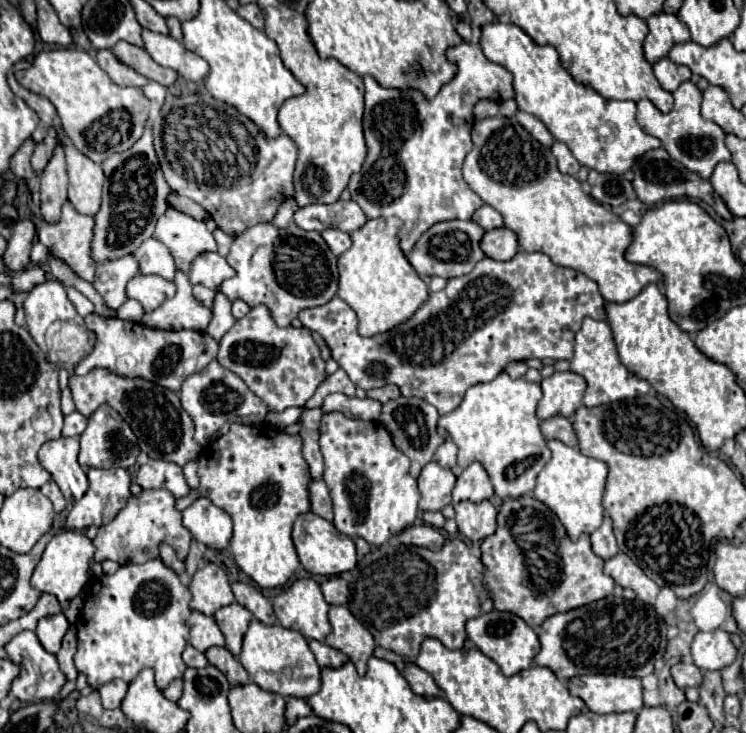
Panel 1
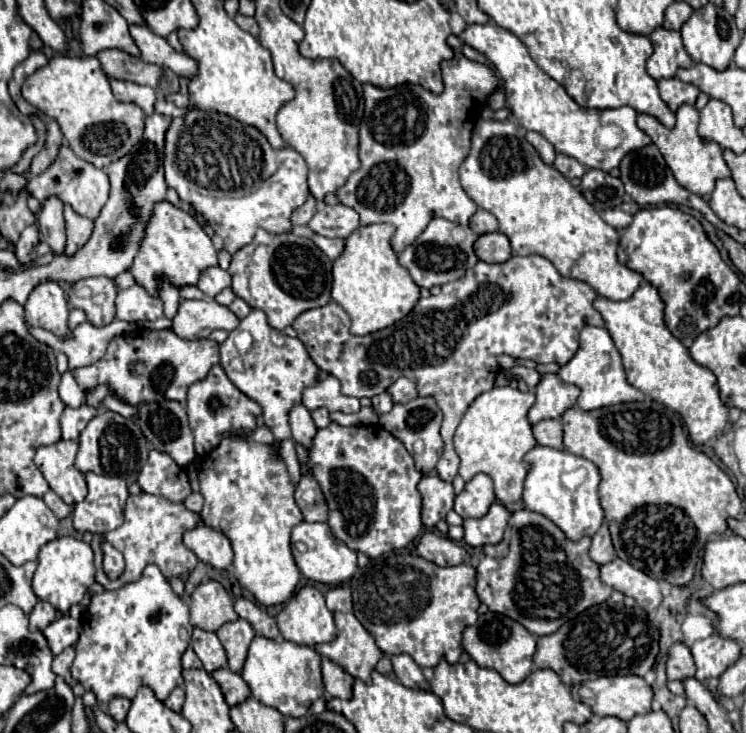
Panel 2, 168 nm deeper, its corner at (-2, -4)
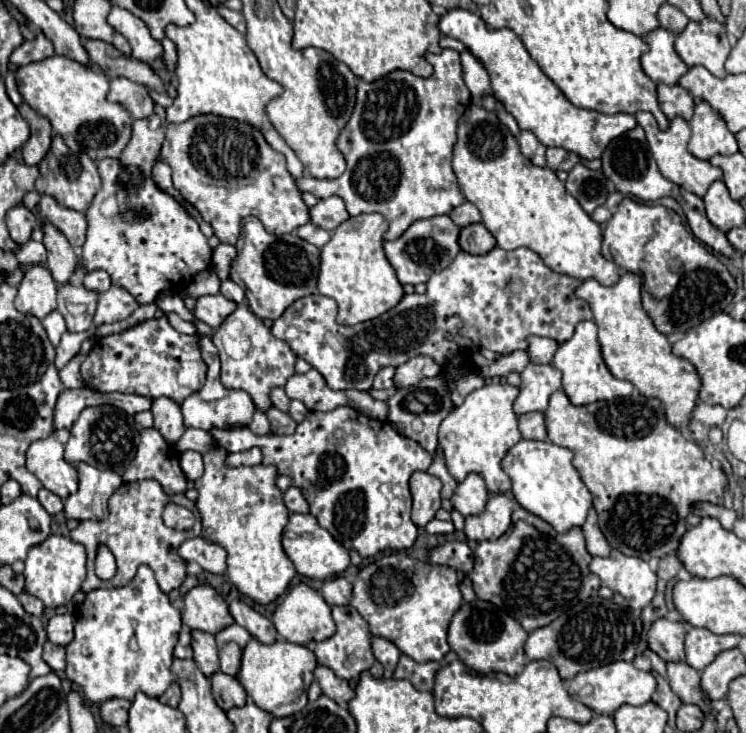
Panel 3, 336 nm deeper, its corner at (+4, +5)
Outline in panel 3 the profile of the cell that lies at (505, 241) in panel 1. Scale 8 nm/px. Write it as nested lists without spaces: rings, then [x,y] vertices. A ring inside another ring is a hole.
[[[474,223],[468,225],[460,231],[460,247],[466,253],[472,255],[486,255],[488,251],[492,251],[496,247],[496,239],[494,235],[482,225],[482,223]]]

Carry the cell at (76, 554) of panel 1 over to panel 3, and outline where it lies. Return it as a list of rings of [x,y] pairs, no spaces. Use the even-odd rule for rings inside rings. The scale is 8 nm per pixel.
[[[50,535],[44,543],[30,547],[26,557],[24,577],[26,577],[26,591],[38,597],[46,607],[56,609],[60,605],[68,605],[86,579],[84,547],[80,543],[72,543],[72,539],[64,535]]]

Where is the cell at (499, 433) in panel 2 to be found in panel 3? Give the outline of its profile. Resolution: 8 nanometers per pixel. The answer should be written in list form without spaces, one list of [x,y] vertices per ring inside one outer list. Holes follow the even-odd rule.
[[[502,381],[488,383],[472,391],[466,401],[460,407],[454,407],[442,421],[438,447],[444,451],[448,471],[456,481],[464,481],[468,473],[478,473],[484,477],[490,493],[506,493],[512,489],[512,481],[502,469],[502,459],[522,439],[518,431],[518,415],[512,409],[518,391],[518,387]]]

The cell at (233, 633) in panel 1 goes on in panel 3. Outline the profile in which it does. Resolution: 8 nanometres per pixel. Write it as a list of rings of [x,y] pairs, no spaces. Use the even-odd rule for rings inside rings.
[[[232,623],[216,633],[218,653],[220,653],[220,669],[228,675],[238,675],[240,669],[240,657],[246,647],[246,643],[252,639],[252,635],[240,627],[238,623]]]

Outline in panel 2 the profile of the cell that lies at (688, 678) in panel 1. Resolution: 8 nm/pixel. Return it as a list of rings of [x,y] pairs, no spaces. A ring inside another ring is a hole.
[[[674,642],[668,648],[668,662],[666,662],[668,680],[684,680],[686,676],[696,674],[696,666],[690,654],[690,648],[684,642]]]

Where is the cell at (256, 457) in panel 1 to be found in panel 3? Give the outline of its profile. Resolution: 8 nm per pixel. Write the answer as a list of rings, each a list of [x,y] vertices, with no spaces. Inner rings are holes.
[[[212,447],[208,453],[204,453],[204,475],[196,479],[196,507],[202,515],[202,537],[208,541],[214,541],[222,545],[227,551],[228,579],[236,585],[236,589],[254,599],[256,603],[270,603],[278,599],[282,593],[286,593],[292,577],[296,575],[296,569],[288,555],[282,549],[282,531],[288,523],[290,511],[284,505],[284,493],[276,487],[278,471],[272,465],[254,465],[254,467],[230,467],[226,465],[228,451],[222,447]]]

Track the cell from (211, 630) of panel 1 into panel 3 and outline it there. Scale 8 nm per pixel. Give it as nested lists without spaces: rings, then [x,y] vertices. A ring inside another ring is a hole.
[[[192,631],[192,649],[194,649],[194,661],[206,677],[210,677],[220,669],[218,649],[212,633]]]

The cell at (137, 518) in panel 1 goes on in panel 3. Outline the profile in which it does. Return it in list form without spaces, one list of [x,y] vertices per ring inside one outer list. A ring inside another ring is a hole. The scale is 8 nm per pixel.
[[[134,481],[134,483],[124,483],[110,499],[110,515],[102,521],[80,521],[80,525],[70,533],[70,539],[76,543],[82,543],[86,547],[86,557],[88,557],[88,577],[82,585],[82,591],[88,593],[92,589],[114,589],[114,587],[122,587],[126,583],[132,581],[132,577],[136,575],[136,569],[140,565],[148,565],[154,575],[156,581],[160,585],[160,589],[164,593],[170,593],[172,589],[178,589],[180,583],[186,577],[186,561],[180,559],[178,555],[178,545],[190,537],[200,535],[200,513],[196,509],[196,503],[190,501],[186,495],[174,495],[168,497],[160,483],[156,481]],[[168,501],[174,501],[186,509],[190,509],[196,515],[196,525],[188,531],[178,531],[178,529],[170,529],[162,523],[162,509],[166,507]],[[98,543],[106,543],[110,547],[110,551],[116,557],[118,563],[118,571],[112,577],[112,581],[102,581],[96,577],[94,573],[94,557],[96,557],[96,545]]]

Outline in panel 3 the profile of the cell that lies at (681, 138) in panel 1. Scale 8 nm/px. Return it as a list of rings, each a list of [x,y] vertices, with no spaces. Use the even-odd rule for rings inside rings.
[[[638,111],[638,113],[636,113],[636,121],[638,121],[638,125],[646,131],[646,139],[648,139],[650,151],[652,151],[656,163],[658,163],[660,173],[662,173],[668,181],[680,185],[680,187],[686,189],[686,191],[696,193],[698,197],[704,197],[704,193],[708,191],[708,187],[710,187],[716,179],[722,179],[720,167],[712,167],[710,161],[696,159],[696,157],[688,151],[690,127],[688,127],[688,123],[686,123],[682,117],[674,117],[674,119],[670,121],[670,127],[668,127],[666,131],[660,131],[656,119],[654,119],[650,113],[644,113],[644,111]]]

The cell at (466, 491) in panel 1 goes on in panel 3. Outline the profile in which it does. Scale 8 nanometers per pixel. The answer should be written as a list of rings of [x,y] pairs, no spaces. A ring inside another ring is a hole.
[[[470,473],[462,483],[458,483],[454,495],[452,495],[452,505],[458,509],[464,517],[468,515],[480,515],[484,511],[484,505],[488,501],[488,489],[484,485],[484,479],[476,473]]]

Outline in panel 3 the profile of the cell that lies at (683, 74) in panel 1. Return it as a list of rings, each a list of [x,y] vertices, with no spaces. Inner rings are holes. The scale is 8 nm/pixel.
[[[658,85],[658,101],[668,119],[674,119],[676,115],[684,117],[690,121],[692,109],[694,109],[694,99],[692,93],[680,85]]]

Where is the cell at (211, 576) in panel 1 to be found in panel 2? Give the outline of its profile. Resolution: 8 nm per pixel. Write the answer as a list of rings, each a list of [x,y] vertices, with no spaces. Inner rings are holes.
[[[216,580],[200,584],[190,596],[190,624],[208,632],[216,632],[222,624],[238,620],[232,598]]]

